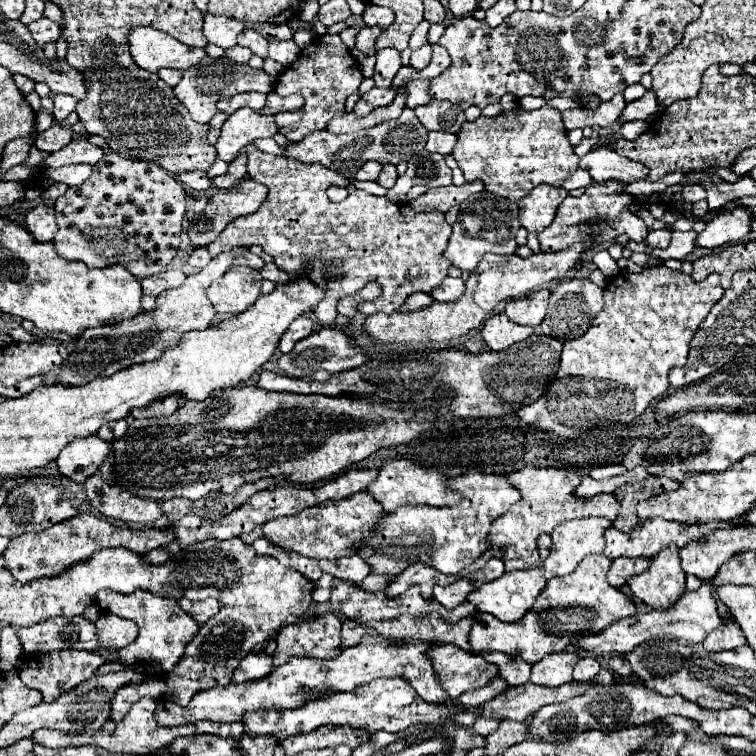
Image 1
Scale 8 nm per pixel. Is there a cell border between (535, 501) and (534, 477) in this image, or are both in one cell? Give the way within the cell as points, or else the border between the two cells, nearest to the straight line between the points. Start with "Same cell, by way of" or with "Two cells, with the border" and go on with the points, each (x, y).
Same cell, by way of (538, 489)

